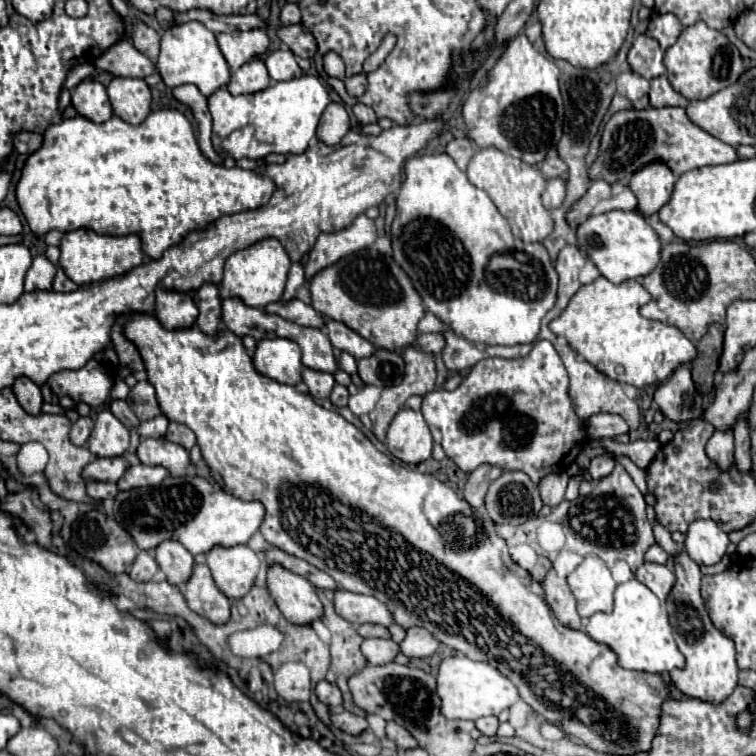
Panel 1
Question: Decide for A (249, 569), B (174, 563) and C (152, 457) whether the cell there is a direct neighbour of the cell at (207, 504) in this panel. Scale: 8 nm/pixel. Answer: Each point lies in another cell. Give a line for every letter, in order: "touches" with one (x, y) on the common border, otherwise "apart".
A: touches (221, 545)
B: touches (179, 542)
C: touches (178, 476)

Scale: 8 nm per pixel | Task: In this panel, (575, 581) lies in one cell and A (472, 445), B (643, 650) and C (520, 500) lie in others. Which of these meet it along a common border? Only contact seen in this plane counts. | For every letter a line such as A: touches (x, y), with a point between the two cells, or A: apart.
A: apart
B: touches (613, 596)
C: apart

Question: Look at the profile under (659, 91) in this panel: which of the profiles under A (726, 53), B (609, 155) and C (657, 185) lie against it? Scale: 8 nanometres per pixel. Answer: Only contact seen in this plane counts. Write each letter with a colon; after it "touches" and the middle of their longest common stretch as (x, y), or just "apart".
A: touches (673, 88)
B: touches (667, 106)
C: apart

